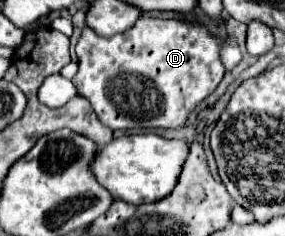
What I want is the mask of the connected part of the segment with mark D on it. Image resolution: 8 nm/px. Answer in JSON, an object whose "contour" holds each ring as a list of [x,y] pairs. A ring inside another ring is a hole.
{"contour":[[[140,18],[130,30],[114,34],[112,38],[100,38],[92,30],[84,28],[76,44],[80,70],[72,78],[80,96],[88,98],[96,116],[102,124],[112,130],[130,128],[180,128],[188,114],[204,100],[224,76],[224,66],[220,62],[220,50],[224,46],[236,46],[236,40],[220,38],[200,24],[190,24],[182,20],[162,20],[162,18]]]}

